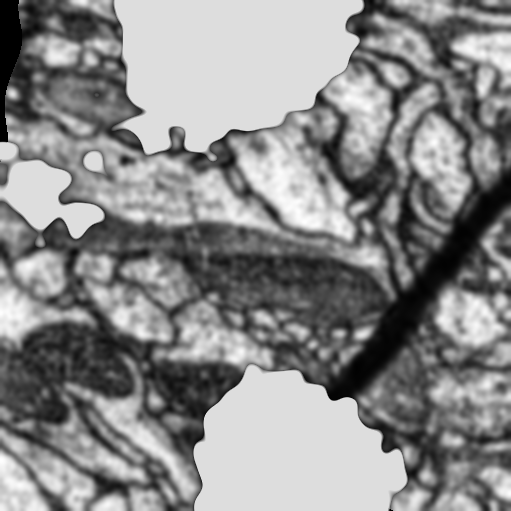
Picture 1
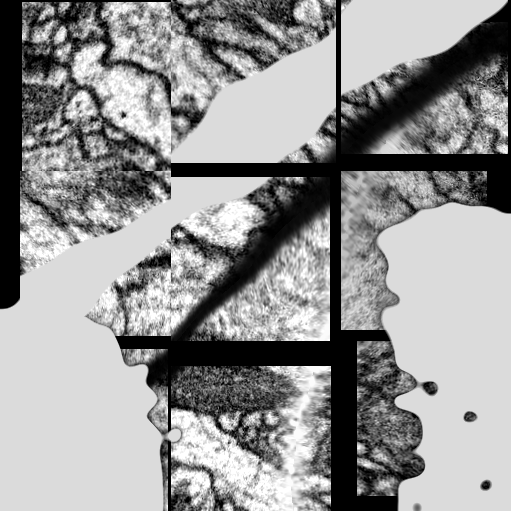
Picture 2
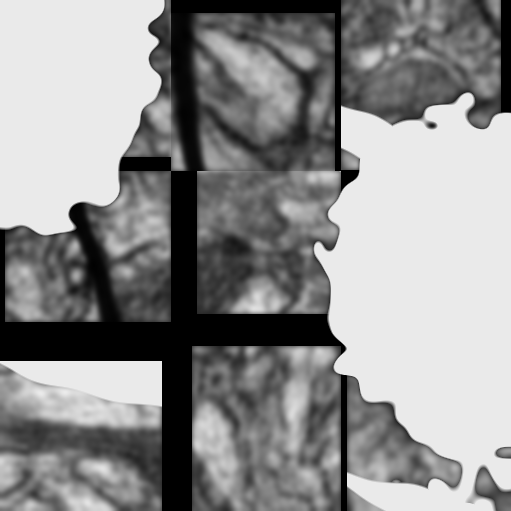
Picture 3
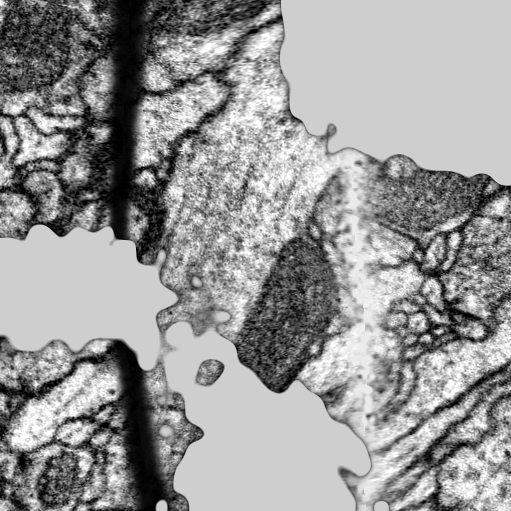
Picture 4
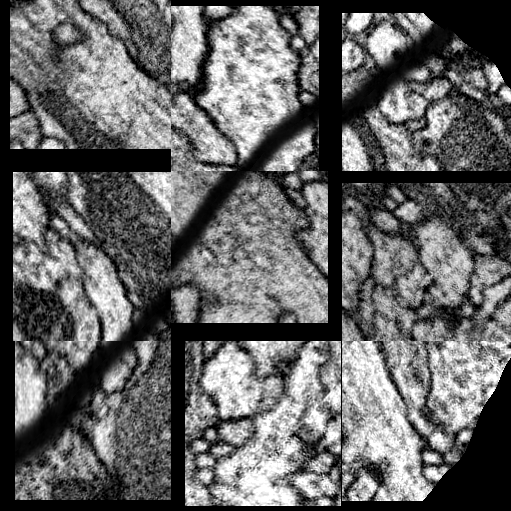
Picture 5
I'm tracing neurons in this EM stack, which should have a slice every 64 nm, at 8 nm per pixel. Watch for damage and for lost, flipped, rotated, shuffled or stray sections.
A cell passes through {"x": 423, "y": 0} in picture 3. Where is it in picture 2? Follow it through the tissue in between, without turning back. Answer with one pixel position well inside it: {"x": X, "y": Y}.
{"x": 81, "y": 110}

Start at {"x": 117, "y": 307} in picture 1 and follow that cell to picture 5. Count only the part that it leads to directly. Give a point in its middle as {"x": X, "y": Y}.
{"x": 26, "y": 214}

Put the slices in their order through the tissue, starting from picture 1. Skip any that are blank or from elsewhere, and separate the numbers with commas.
1, 3, 5, 4, 2

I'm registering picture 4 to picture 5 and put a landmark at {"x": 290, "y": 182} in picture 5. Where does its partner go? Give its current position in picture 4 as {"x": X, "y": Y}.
{"x": 156, "y": 181}

